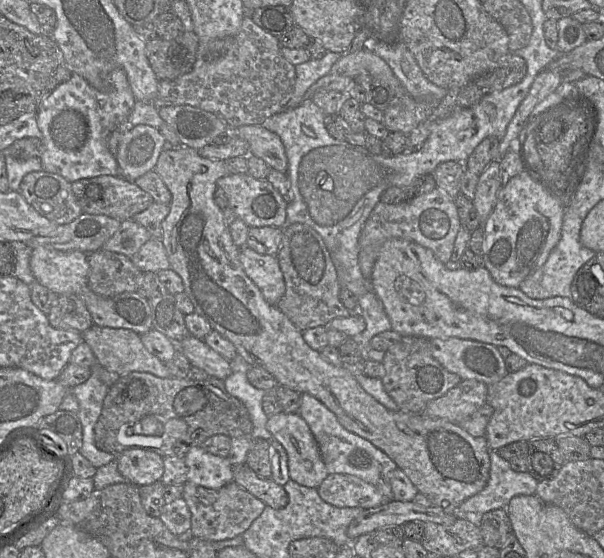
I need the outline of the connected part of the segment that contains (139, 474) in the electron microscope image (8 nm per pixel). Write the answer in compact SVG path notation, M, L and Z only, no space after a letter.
M132 447L117 458L119 472L136 486L150 485L160 481L164 474L163 456L156 451Z

